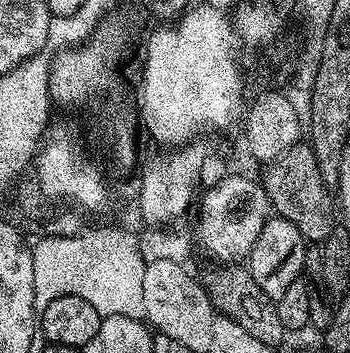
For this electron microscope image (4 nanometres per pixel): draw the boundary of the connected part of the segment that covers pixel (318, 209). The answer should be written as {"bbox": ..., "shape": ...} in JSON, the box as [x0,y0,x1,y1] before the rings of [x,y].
{"bbox":[261,143,333,243],"shape":[[[300,143],[294,145],[286,157],[270,162],[264,169],[267,170],[264,171],[263,177],[261,176],[261,184],[264,193],[267,194],[270,208],[278,216],[285,218],[289,223],[293,223],[293,227],[297,227],[297,231],[303,236],[304,242],[322,243],[326,241],[327,236],[333,231],[333,225],[331,225],[333,197],[321,179],[321,171],[317,171],[317,159],[313,155],[310,144]]]}

